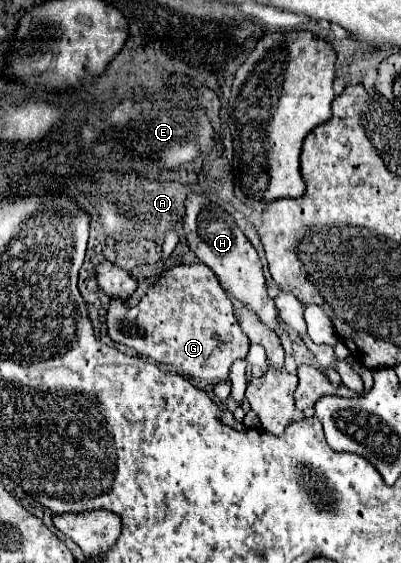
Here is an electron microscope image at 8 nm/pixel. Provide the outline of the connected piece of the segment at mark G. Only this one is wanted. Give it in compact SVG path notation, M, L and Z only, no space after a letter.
M205 264L169 268L165 276L149 286L137 306L127 306L127 300L111 298L105 324L115 344L133 348L159 364L181 370L187 378L205 380L207 384L227 380L231 364L249 352L249 338L237 324L233 302Z

